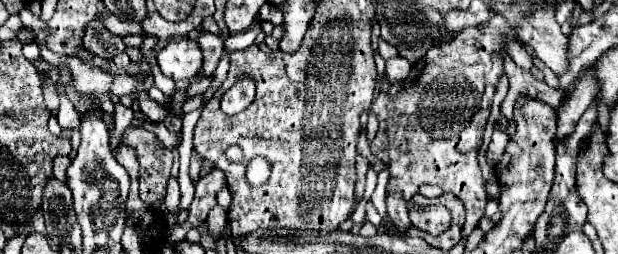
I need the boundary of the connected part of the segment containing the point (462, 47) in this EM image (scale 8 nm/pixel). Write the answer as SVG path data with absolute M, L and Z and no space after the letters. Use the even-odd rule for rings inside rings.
M493 16L485 24L461 30L459 38L455 38L451 44L431 48L427 56L421 58L411 68L409 78L405 78L403 82L389 84L387 74L383 74L379 96L371 104L375 116L379 118L379 130L371 142L371 152L391 172L387 194L397 190L401 194L417 194L419 186L423 184L439 184L445 192L453 192L462 200L466 209L466 221L461 232L463 238L467 238L471 230L477 226L487 204L487 192L477 164L477 152L483 142L483 130L489 122L495 84L503 74L503 62L495 52L495 50L505 52L505 46L501 42L503 34L515 36L515 32L499 16Z

